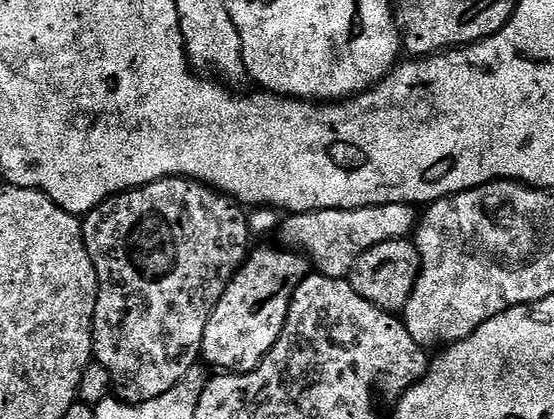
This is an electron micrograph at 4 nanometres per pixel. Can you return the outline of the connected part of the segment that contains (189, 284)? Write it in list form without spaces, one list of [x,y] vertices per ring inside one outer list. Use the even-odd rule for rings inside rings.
[[[173,176],[147,184],[144,188],[133,188],[129,192],[120,192],[119,195],[112,196],[86,217],[85,228],[89,233],[87,246],[91,250],[91,257],[95,260],[95,268],[99,271],[99,298],[95,311],[94,359],[109,370],[113,377],[114,387],[118,391],[120,388],[124,392],[122,395],[128,401],[142,402],[161,398],[161,394],[173,390],[173,386],[182,382],[189,374],[189,370],[200,363],[205,328],[209,326],[213,310],[217,306],[217,302],[221,302],[221,294],[225,294],[229,282],[239,272],[239,268],[247,259],[249,249],[252,247],[253,233],[248,213],[245,211],[244,205],[237,200],[232,200],[227,193],[219,191],[218,188],[210,188],[208,184],[203,184],[200,180],[188,180],[181,176]]]

